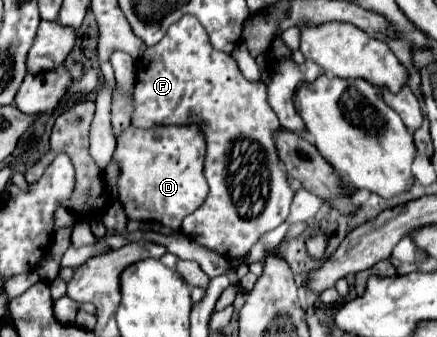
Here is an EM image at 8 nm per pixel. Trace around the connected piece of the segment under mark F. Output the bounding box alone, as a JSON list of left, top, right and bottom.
[132,16,294,258]

